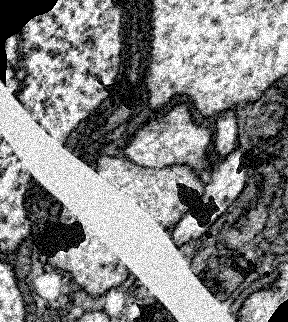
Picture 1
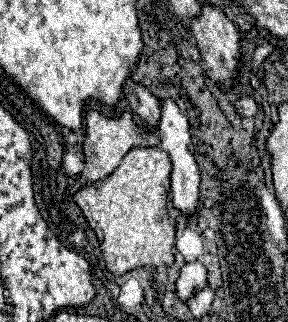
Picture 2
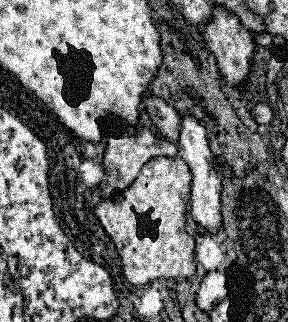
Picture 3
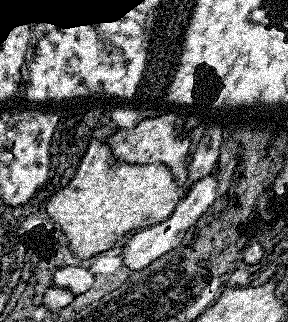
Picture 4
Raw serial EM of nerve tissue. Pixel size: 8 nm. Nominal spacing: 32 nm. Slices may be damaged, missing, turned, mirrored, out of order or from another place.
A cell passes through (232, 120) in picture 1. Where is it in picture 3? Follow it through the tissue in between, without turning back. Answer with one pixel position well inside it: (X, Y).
(162, 114)

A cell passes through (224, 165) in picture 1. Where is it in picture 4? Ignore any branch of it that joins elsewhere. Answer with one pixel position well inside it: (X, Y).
(142, 248)

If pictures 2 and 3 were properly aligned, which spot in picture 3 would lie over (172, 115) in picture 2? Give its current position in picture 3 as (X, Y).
(189, 124)

